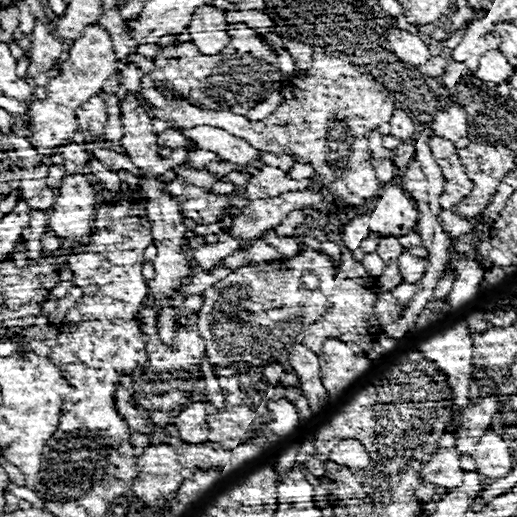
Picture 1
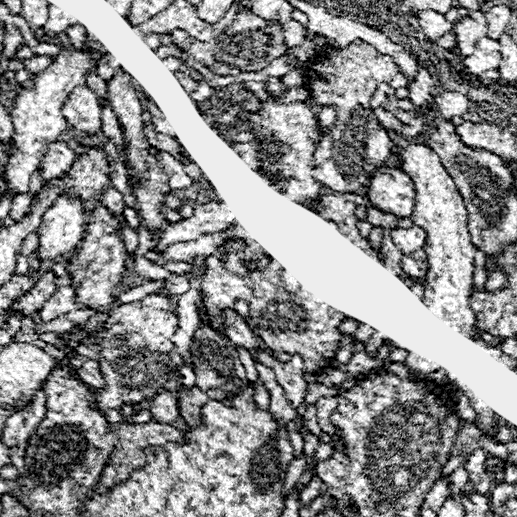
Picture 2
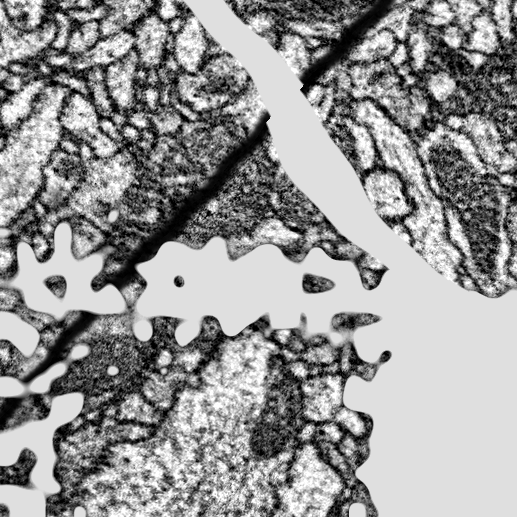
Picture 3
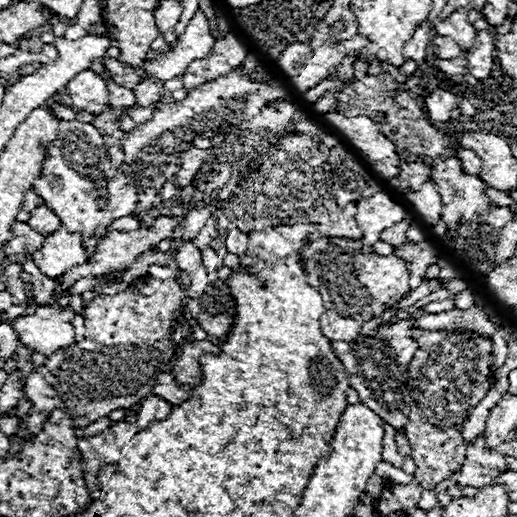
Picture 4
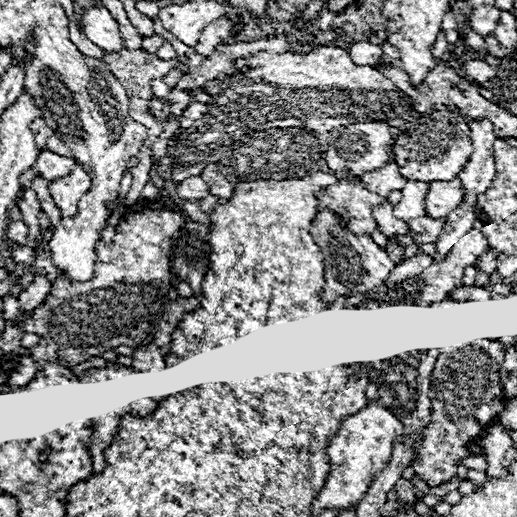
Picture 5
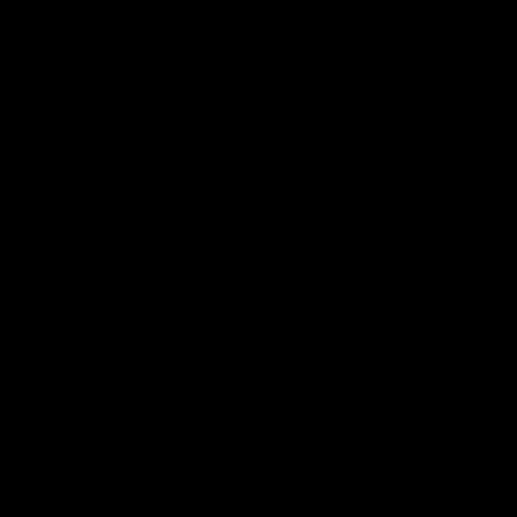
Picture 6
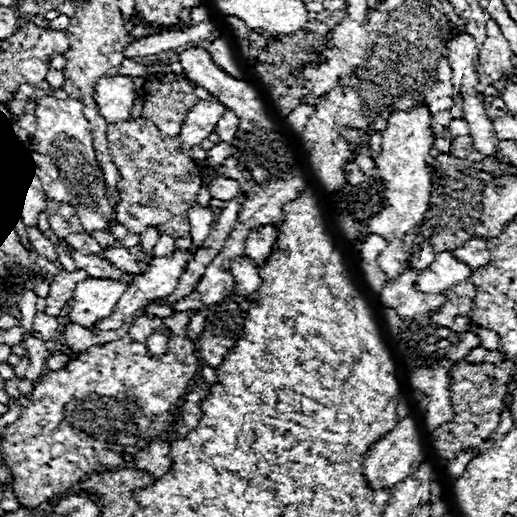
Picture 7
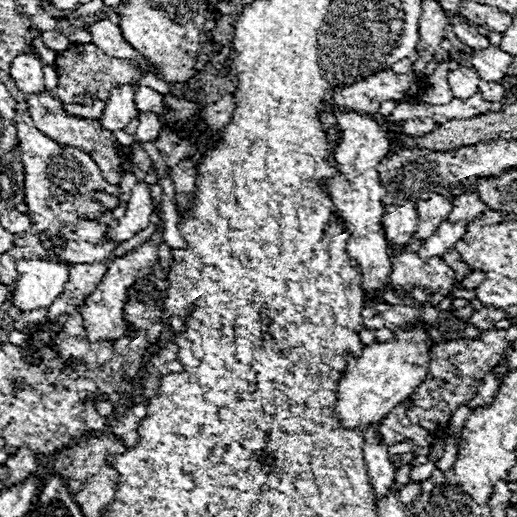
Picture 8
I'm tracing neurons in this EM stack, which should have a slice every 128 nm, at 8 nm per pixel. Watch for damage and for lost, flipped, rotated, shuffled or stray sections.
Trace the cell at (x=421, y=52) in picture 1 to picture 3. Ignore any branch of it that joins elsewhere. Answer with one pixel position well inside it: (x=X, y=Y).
(x=439, y=15)

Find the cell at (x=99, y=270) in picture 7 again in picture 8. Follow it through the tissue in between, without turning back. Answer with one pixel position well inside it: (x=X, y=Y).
(x=76, y=254)

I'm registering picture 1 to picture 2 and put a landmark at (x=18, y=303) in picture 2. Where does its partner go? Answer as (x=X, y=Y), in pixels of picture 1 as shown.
(x=35, y=299)

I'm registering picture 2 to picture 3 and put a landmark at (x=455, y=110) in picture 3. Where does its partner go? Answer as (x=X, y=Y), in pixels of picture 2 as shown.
(x=468, y=118)

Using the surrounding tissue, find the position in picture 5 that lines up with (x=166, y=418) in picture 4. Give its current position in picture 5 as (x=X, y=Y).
(x=160, y=408)

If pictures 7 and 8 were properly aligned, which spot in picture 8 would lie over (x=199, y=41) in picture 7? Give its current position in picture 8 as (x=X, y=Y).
(x=118, y=19)

